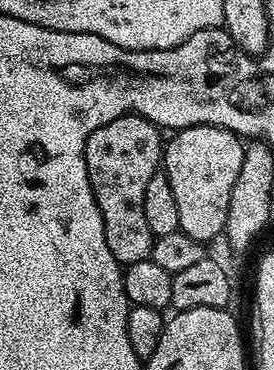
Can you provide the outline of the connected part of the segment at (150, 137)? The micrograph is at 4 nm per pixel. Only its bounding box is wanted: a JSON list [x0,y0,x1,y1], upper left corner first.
[85,114,163,266]

